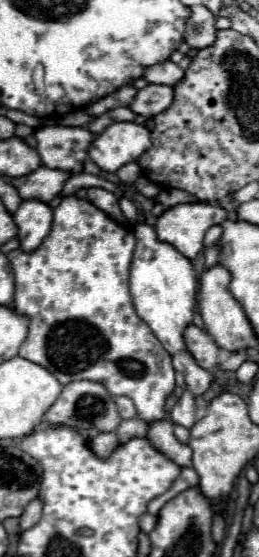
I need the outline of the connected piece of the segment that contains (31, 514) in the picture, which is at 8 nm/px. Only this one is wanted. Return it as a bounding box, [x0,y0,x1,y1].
[20,499,42,529]

